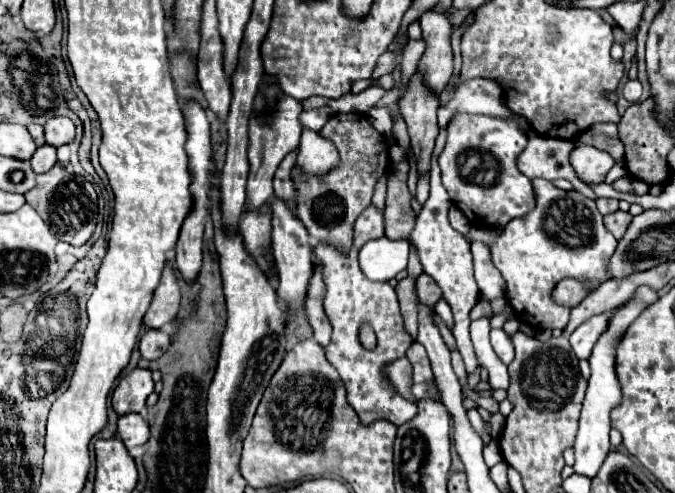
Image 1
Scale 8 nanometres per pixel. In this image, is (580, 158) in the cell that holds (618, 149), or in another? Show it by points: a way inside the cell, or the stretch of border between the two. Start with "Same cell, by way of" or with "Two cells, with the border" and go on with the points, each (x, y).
Two cells, with the border (577, 143), (589, 144), (600, 150), (605, 150), (608, 154), (612, 155), (612, 158), (617, 163)

